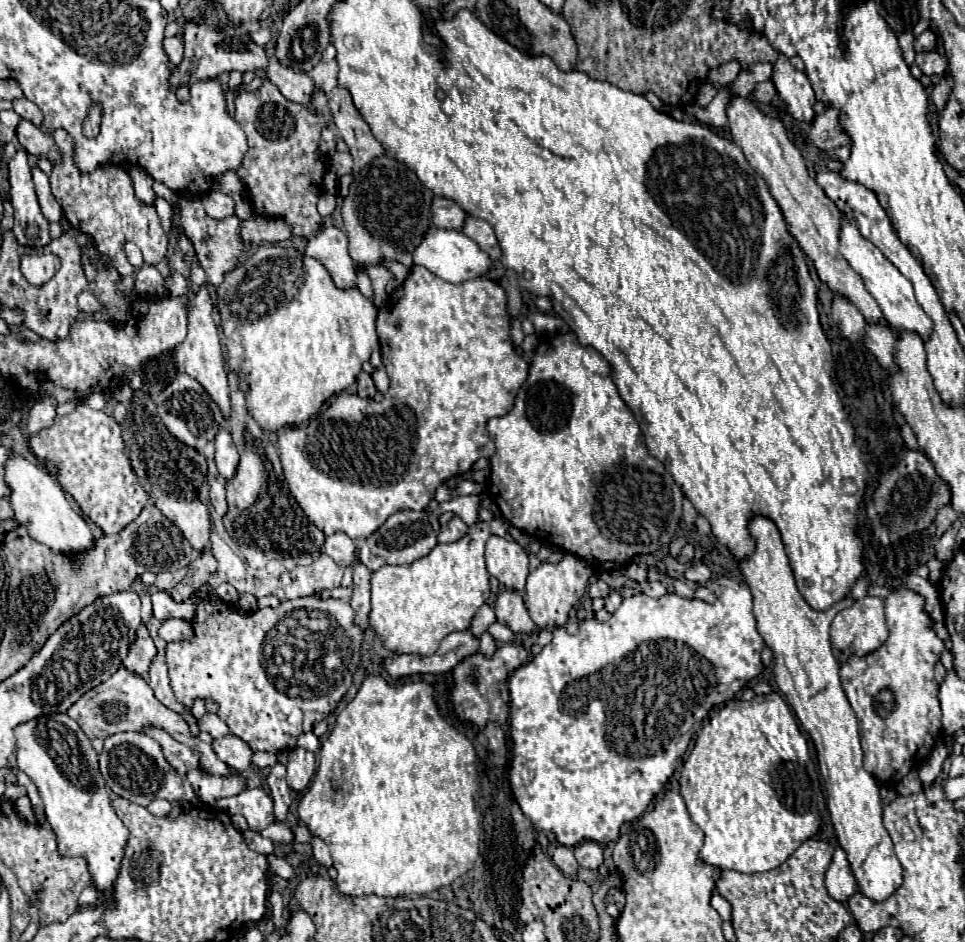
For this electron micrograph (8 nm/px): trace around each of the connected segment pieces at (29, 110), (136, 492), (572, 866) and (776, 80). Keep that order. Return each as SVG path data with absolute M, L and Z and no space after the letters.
M27 98L13 100L13 110L15 110L21 118L33 122L35 126L41 126L41 122L43 122L43 114L41 114L41 110L39 110L33 102L29 102Z
M85 402L71 414L57 416L53 426L31 436L29 446L39 460L49 460L59 468L57 478L63 490L73 496L81 512L105 534L121 532L149 502L149 496L139 484L131 460L125 454L121 426L113 416L89 408Z
M557 846L553 850L553 862L557 864L557 868L565 874L565 876L575 876L577 874L577 860L575 860L575 854L573 854L573 848L567 848L567 846Z
M779 54L777 62L773 64L773 76L771 76L779 98L787 104L789 114L795 120L811 122L813 120L813 104L815 104L815 92L805 76L805 72L799 72L791 66L789 58Z

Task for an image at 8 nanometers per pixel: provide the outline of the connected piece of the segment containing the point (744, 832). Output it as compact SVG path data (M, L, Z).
M779 694L755 696L751 702L729 700L715 712L699 730L679 778L689 816L705 834L701 860L721 870L767 872L815 836L821 822L817 812L821 786L809 760L807 738Z

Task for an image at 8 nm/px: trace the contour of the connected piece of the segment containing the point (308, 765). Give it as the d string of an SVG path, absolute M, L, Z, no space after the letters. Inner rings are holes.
M305 748L289 750L289 764L287 764L287 784L295 792L301 792L309 786L315 774L315 756Z

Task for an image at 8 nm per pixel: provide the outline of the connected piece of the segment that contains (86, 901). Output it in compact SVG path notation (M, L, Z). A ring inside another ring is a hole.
M89 884L83 892L81 892L81 896L79 896L79 906L93 906L97 900L99 900L99 890L93 886L93 884Z

